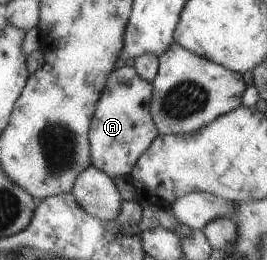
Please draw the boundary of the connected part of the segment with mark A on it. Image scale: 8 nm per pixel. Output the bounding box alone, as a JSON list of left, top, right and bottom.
[88,67,159,179]

